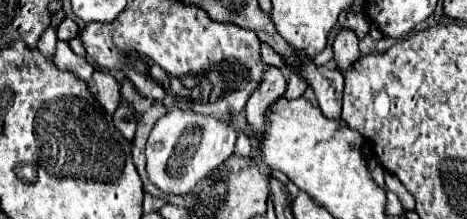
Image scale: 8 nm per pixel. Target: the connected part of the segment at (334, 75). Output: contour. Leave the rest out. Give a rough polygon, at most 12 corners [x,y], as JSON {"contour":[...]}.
{"contour":[[308,60],[300,74],[324,116],[342,120],[344,76]]}

